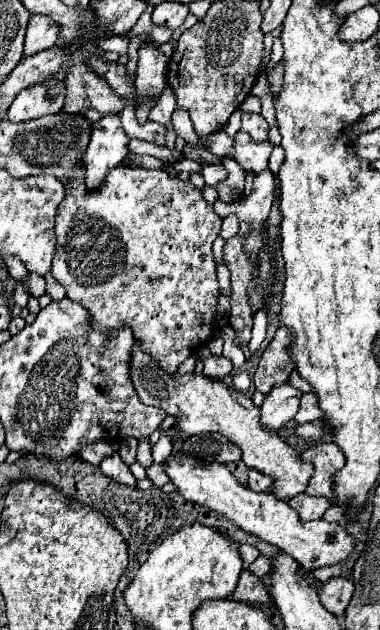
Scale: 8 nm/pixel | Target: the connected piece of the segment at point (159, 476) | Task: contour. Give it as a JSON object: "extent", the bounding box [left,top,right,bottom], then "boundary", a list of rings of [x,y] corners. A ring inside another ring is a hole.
{"extent":[146,464,170,488],"boundary":[[[152,464],[152,466],[146,470],[146,474],[148,474],[148,478],[154,482],[154,486],[158,486],[158,488],[162,488],[166,482],[170,482],[170,478],[168,478],[166,472],[164,472],[164,464]]]}

